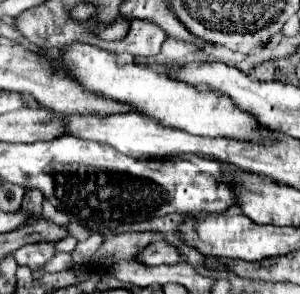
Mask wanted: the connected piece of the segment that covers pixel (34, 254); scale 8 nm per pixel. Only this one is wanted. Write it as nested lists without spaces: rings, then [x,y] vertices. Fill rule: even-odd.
[[[40,242],[40,244],[34,244],[34,246],[18,248],[16,258],[18,258],[20,264],[26,264],[32,272],[38,272],[54,256],[54,252],[56,252],[56,244]]]

